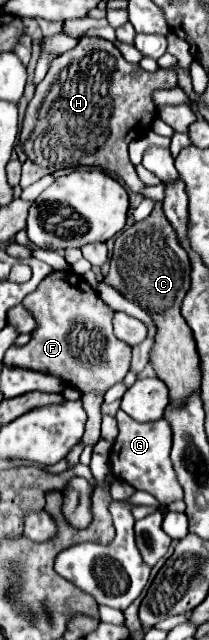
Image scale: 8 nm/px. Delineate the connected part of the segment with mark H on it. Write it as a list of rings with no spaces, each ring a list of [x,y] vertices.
[[[80,38],[76,48],[64,52],[50,64],[46,78],[36,86],[34,98],[26,108],[26,116],[16,144],[16,154],[22,164],[20,186],[26,188],[42,176],[52,174],[60,168],[98,166],[110,172],[114,170],[126,182],[126,186],[130,186],[134,192],[140,192],[144,184],[140,182],[134,166],[128,160],[128,144],[150,132],[158,110],[152,94],[156,90],[168,90],[176,86],[178,82],[174,70],[160,68],[156,72],[146,72],[138,64],[128,64],[112,42],[102,38]]]

